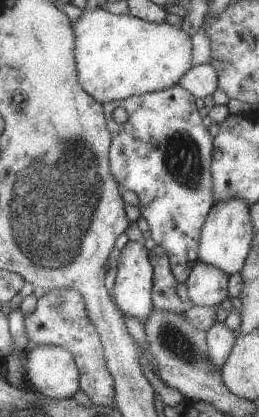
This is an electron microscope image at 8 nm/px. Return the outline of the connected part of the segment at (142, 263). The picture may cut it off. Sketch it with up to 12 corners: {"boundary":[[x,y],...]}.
{"boundary":[[143,241],[120,250],[113,298],[143,324],[154,268]]}

